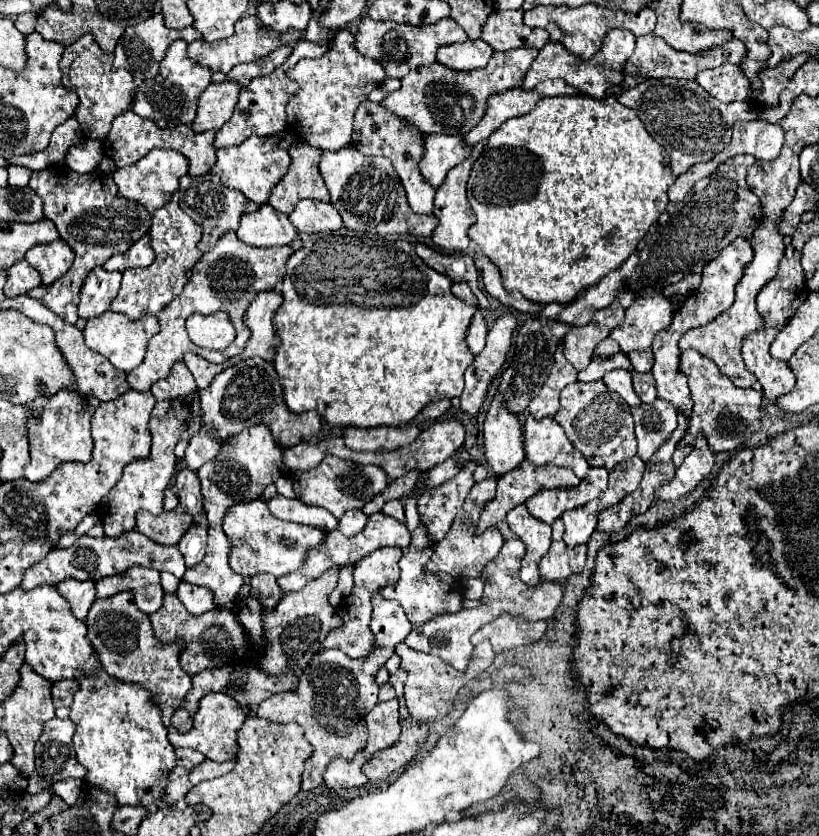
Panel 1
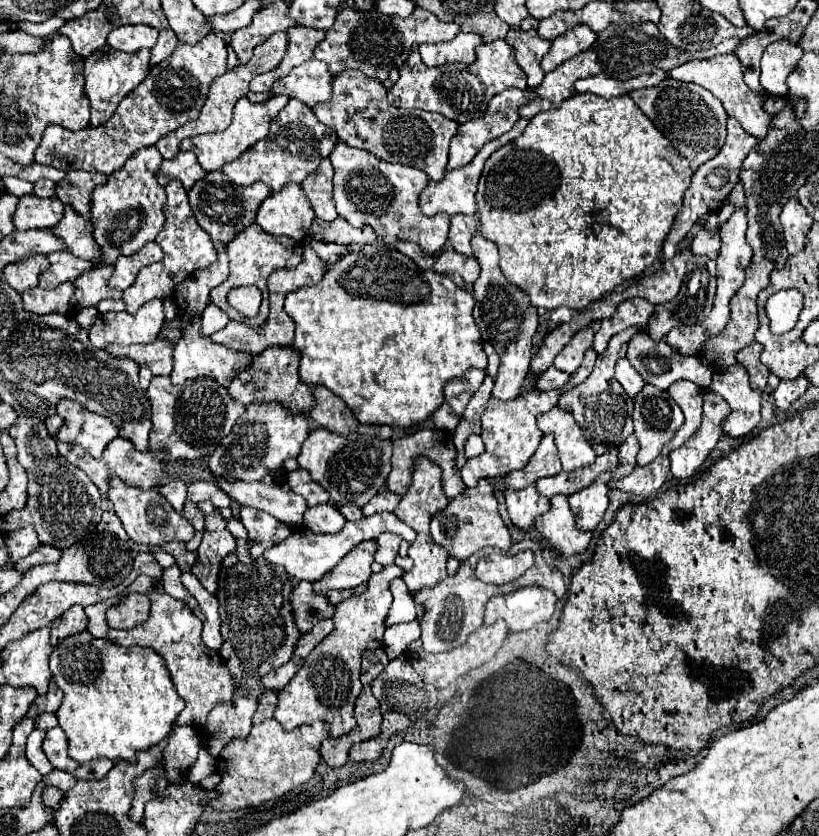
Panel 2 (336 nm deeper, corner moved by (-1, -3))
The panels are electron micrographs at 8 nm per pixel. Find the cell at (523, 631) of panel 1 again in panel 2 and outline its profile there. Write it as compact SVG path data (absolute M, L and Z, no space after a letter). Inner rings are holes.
M525 586L509 594L499 594L487 602L485 624L491 626L497 620L505 620L509 632L531 630L553 616L555 602L557 598L551 590L537 586Z

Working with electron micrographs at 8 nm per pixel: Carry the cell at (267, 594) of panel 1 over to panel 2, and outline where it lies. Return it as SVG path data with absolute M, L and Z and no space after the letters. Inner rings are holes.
M311 582L297 584L297 594L291 596L291 606L295 624L301 632L309 632L317 622L331 618L335 612L335 608L327 602L325 596L313 592Z

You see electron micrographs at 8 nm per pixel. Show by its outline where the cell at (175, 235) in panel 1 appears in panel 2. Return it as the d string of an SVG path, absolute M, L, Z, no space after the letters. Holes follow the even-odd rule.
M167 184L165 192L167 192L167 202L163 206L165 224L163 224L163 230L155 238L155 242L161 246L165 256L161 262L143 268L137 274L137 280L133 282L133 286L129 286L123 292L123 302L127 306L125 312L129 312L129 314L135 314L145 302L149 302L153 298L165 300L165 298L173 296L175 286L179 282L183 282L183 278L187 278L193 270L207 268L209 264L213 264L217 260L217 252L211 244L209 234L205 230L201 230L201 226L193 218L193 210L187 202L187 192L183 190L183 186L181 184Z

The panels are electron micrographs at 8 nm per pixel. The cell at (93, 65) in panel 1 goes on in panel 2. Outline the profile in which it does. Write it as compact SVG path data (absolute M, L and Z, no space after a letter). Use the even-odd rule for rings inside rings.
M103 46L95 50L89 58L85 58L85 94L91 102L91 126L105 124L117 104L147 76L149 72L149 50L139 50L135 54L117 52L111 46Z

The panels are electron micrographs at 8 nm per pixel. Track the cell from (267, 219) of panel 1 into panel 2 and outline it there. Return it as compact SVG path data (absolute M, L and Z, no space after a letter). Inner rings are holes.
M289 184L281 192L273 192L259 208L255 222L273 236L289 236L301 242L315 214L301 186Z

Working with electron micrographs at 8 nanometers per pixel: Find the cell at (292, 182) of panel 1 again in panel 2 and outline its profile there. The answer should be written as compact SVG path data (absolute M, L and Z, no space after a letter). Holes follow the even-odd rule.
M325 158L321 160L319 168L313 174L309 174L301 184L303 194L309 198L309 204L313 206L315 216L321 220L335 220L339 216L335 212L331 180L333 180L333 166L329 158Z

